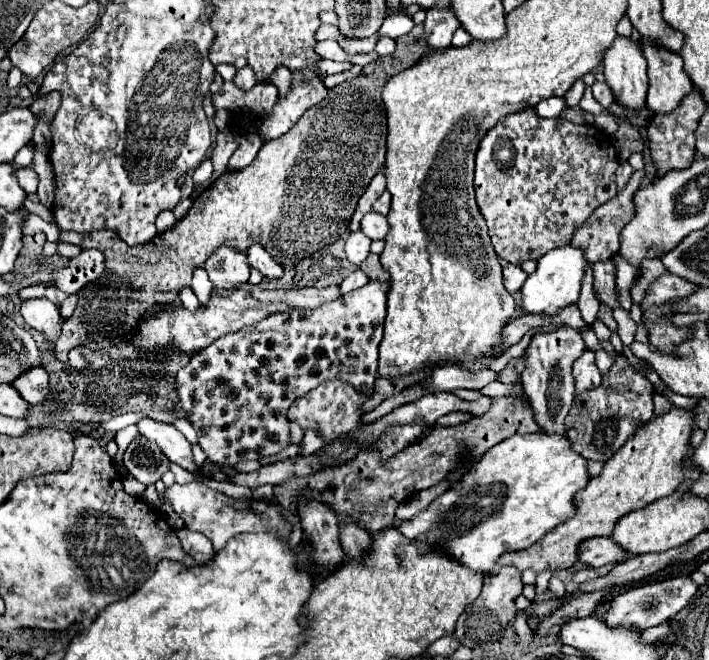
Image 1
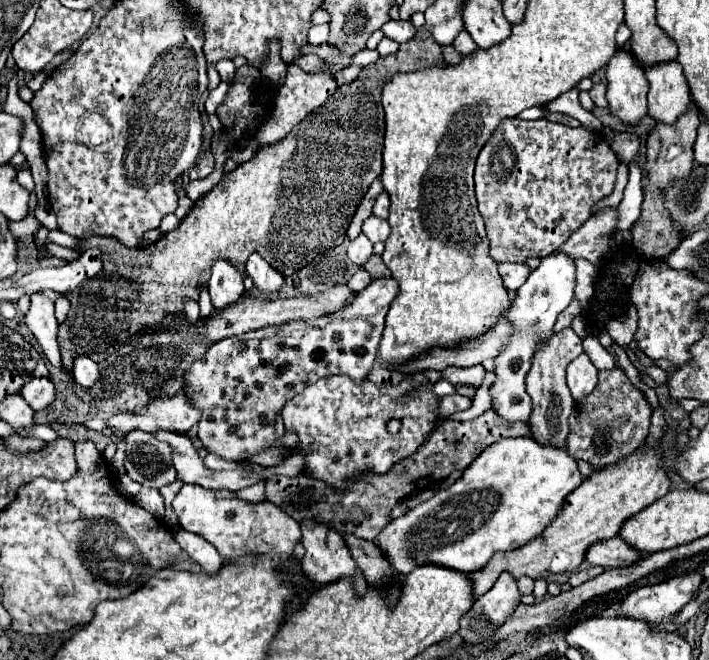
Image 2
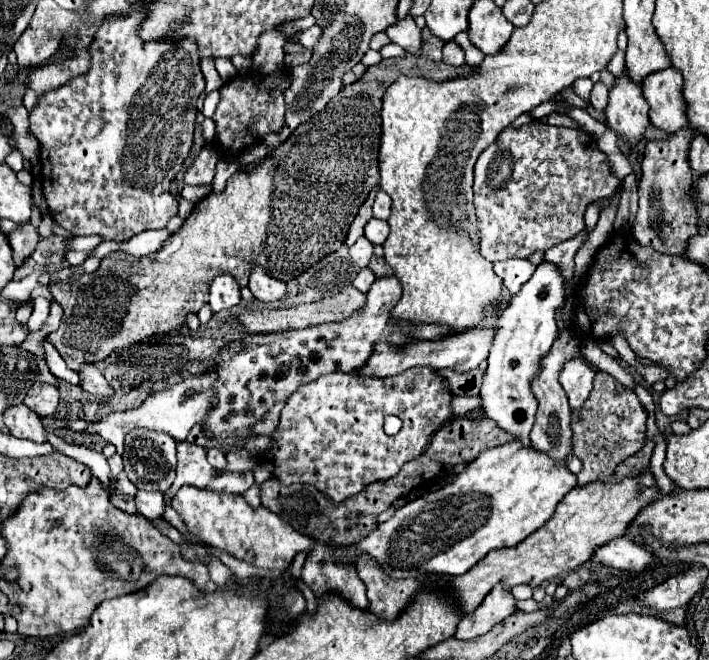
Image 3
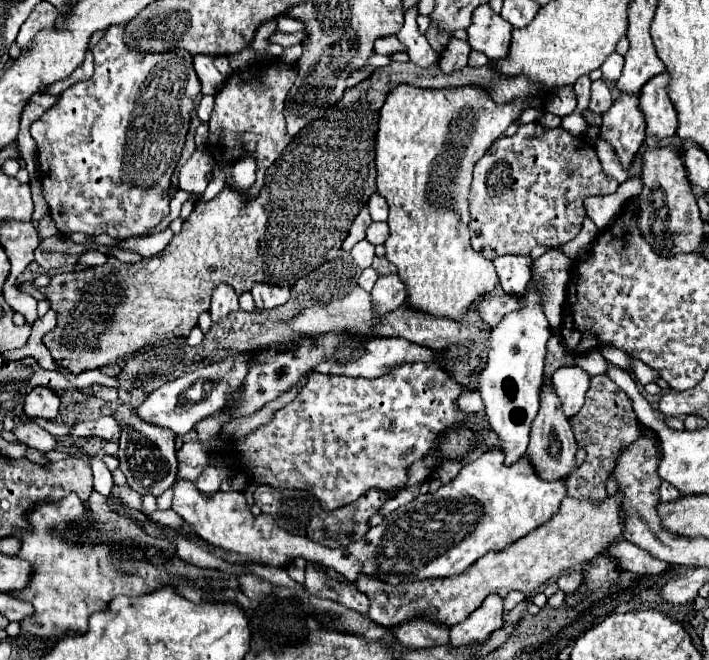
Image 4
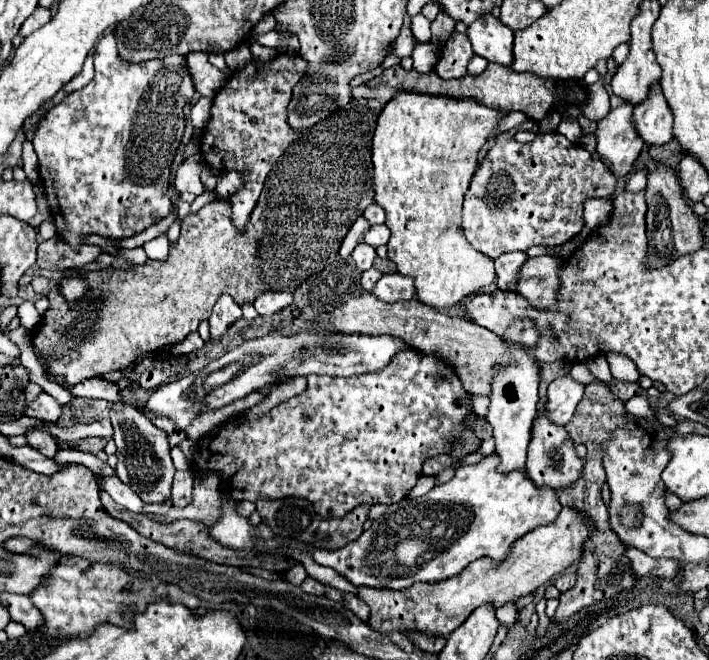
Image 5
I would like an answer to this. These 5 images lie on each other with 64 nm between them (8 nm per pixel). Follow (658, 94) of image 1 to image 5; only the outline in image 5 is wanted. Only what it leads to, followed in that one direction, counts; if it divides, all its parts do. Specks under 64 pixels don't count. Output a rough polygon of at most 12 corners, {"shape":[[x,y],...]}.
{"shape":[[660,86],[634,106],[644,144],[672,140],[672,114]]}

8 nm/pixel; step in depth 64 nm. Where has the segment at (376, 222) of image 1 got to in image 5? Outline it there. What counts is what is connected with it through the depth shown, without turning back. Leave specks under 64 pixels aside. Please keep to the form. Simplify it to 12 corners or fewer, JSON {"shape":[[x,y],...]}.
{"shape":[[386,224],[372,226],[364,242],[376,248],[390,238]]}

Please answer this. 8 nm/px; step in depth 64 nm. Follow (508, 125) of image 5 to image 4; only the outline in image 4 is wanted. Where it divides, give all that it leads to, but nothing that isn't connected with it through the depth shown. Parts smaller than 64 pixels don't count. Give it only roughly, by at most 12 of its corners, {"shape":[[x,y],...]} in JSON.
{"shape":[[527,108],[516,121],[521,124],[539,120],[543,108]]}

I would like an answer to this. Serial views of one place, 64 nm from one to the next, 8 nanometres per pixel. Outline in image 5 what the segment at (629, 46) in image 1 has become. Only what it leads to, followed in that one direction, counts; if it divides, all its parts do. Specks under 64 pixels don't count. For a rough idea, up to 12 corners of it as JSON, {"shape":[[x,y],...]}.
{"shape":[[628,102],[598,122],[596,154],[616,178],[644,146]]}

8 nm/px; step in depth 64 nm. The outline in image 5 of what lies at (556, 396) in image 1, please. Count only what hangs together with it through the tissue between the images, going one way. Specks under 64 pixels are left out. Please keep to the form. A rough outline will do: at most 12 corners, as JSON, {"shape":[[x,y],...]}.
{"shape":[[546,414],[534,422],[526,472],[564,490],[584,470],[574,442]]}

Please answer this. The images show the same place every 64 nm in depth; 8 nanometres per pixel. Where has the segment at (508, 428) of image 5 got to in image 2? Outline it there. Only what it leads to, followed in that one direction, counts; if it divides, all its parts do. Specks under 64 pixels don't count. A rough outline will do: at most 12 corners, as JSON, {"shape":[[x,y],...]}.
{"shape":[[542,258],[506,312],[492,410],[530,422],[524,380],[574,298],[574,260]]}

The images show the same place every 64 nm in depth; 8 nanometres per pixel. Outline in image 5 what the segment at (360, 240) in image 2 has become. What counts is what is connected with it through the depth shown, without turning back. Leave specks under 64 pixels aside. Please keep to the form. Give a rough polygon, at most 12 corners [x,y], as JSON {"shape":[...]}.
{"shape":[[358,244],[352,260],[358,270],[372,268],[376,250],[368,244]]}

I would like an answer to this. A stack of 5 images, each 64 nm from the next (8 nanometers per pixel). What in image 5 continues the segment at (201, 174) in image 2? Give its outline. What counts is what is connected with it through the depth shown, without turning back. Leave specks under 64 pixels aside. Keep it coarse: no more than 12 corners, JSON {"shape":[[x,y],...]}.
{"shape":[[202,158],[184,160],[176,170],[174,188],[200,196]]}

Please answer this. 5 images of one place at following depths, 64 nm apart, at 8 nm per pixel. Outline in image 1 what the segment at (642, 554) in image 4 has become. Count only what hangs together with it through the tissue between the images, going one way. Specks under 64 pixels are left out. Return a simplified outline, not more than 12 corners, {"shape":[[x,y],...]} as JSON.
{"shape":[[590,538],[580,546],[588,566],[620,564],[628,558],[612,538]]}

